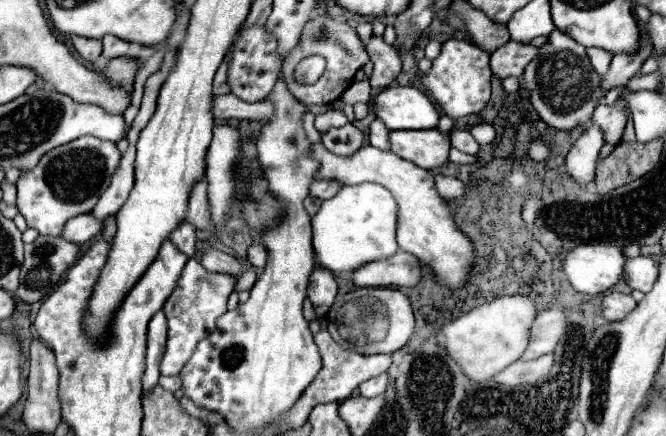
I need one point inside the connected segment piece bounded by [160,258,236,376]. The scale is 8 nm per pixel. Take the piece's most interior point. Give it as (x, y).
(199, 299)

